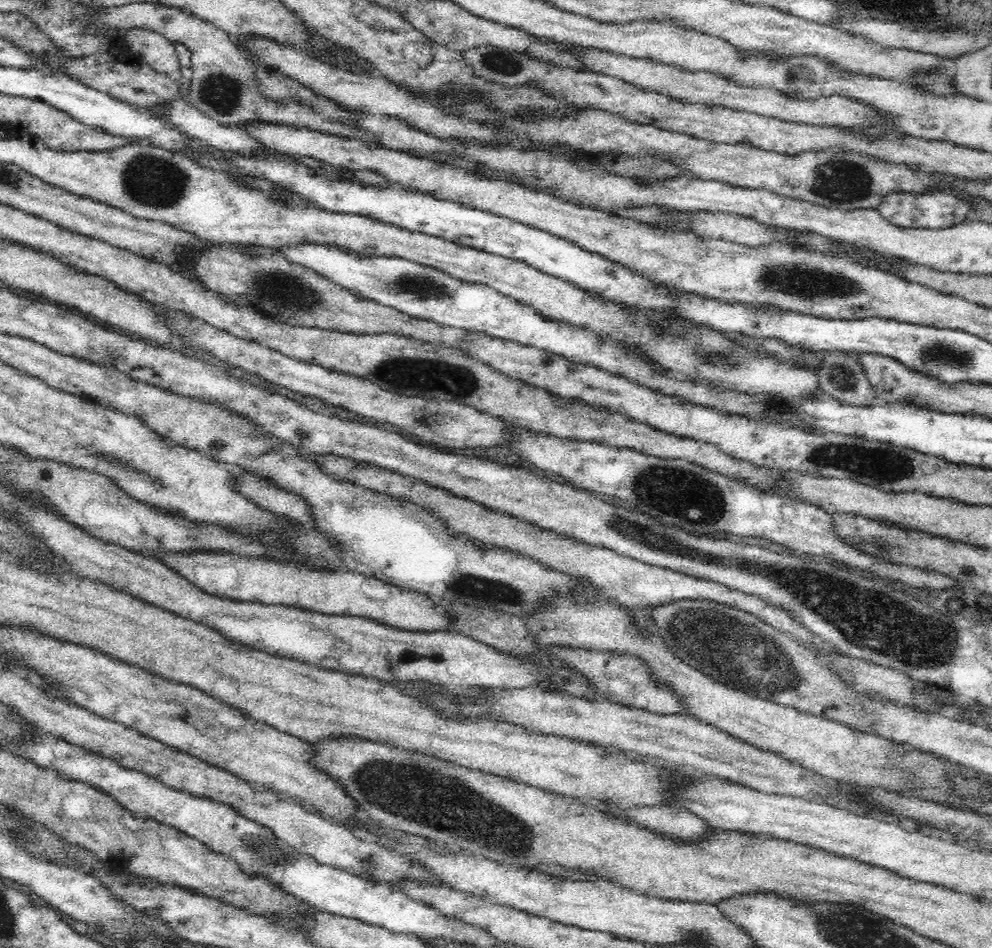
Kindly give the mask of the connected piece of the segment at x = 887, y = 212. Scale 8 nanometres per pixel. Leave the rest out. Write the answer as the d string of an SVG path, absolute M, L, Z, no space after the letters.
M894 192L888 194L880 206L875 209L889 222L896 223L900 228L942 229L951 228L968 219L974 210L974 202L960 199L952 193L927 192L927 194L911 194L911 192Z

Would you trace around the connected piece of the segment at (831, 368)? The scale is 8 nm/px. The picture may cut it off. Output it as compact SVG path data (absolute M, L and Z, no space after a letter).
M832 352L823 360L817 376L822 392L838 402L866 407L878 403L877 392L868 382L858 357Z

